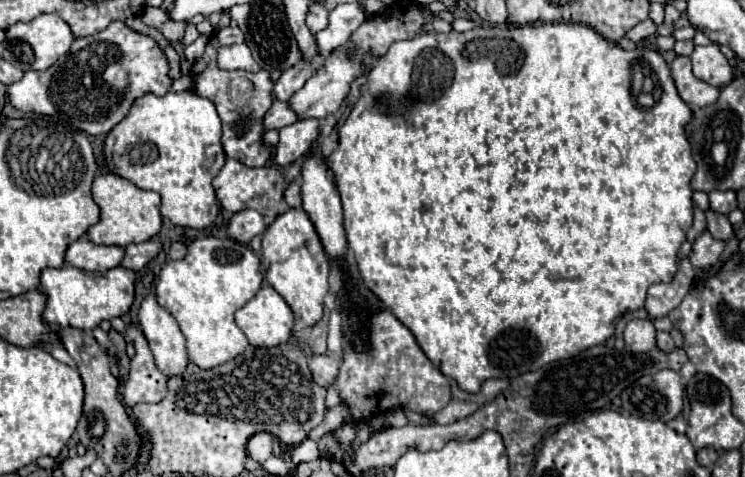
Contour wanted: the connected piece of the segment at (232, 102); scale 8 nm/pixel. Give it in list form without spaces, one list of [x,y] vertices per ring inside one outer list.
[[[222,28],[210,36],[210,42],[206,46],[204,56],[194,64],[192,76],[194,76],[194,90],[198,96],[204,96],[214,102],[218,116],[222,120],[222,146],[228,154],[228,158],[240,160],[242,164],[250,168],[260,168],[270,162],[270,158],[276,152],[276,146],[264,144],[264,114],[274,104],[274,82],[270,78],[270,72],[262,70],[258,74],[236,70],[236,72],[224,72],[216,66],[218,50],[236,42],[244,42],[244,34],[240,28]]]

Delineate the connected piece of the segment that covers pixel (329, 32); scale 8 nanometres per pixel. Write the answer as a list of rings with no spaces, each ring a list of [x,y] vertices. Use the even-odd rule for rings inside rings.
[[[350,2],[350,4],[338,4],[330,12],[328,20],[330,20],[328,28],[314,34],[318,51],[326,57],[333,52],[334,48],[346,42],[346,38],[366,20],[366,14],[358,2]]]

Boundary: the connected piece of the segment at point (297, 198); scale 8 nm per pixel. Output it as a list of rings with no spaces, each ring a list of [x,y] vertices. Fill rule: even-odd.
[[[292,182],[286,192],[284,192],[284,200],[288,204],[288,208],[302,208],[302,196],[300,196],[300,182]]]

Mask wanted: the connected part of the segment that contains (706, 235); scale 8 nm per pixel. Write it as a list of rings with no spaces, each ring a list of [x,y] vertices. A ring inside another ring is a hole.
[[[704,230],[692,244],[692,252],[690,252],[690,262],[696,268],[710,268],[712,264],[718,262],[720,254],[724,252],[726,242],[714,238],[708,230]]]

